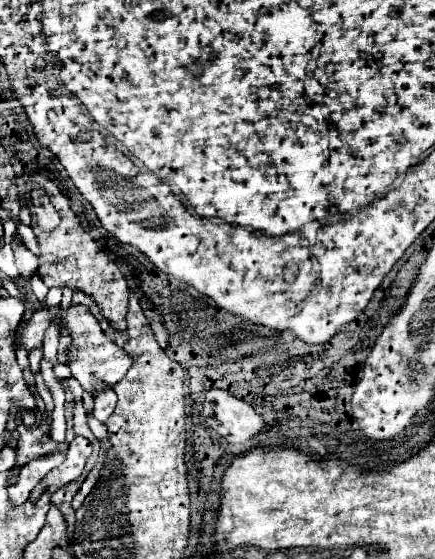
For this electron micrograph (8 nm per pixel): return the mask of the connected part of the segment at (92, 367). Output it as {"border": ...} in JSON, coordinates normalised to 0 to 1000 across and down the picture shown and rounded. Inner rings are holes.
{"border":[[[166,546],[152,560],[138,553],[138,581],[152,585],[166,599],[166,624],[156,628],[156,642],[161,642],[156,657],[170,671],[170,678],[179,678],[198,699],[211,699],[216,682],[225,682],[225,678],[248,689],[267,689],[290,671],[290,664],[299,657],[299,642],[294,642],[290,628],[276,624],[267,614],[257,614],[239,599],[225,574],[216,571],[216,564],[207,564],[207,556],[198,549]]]}

